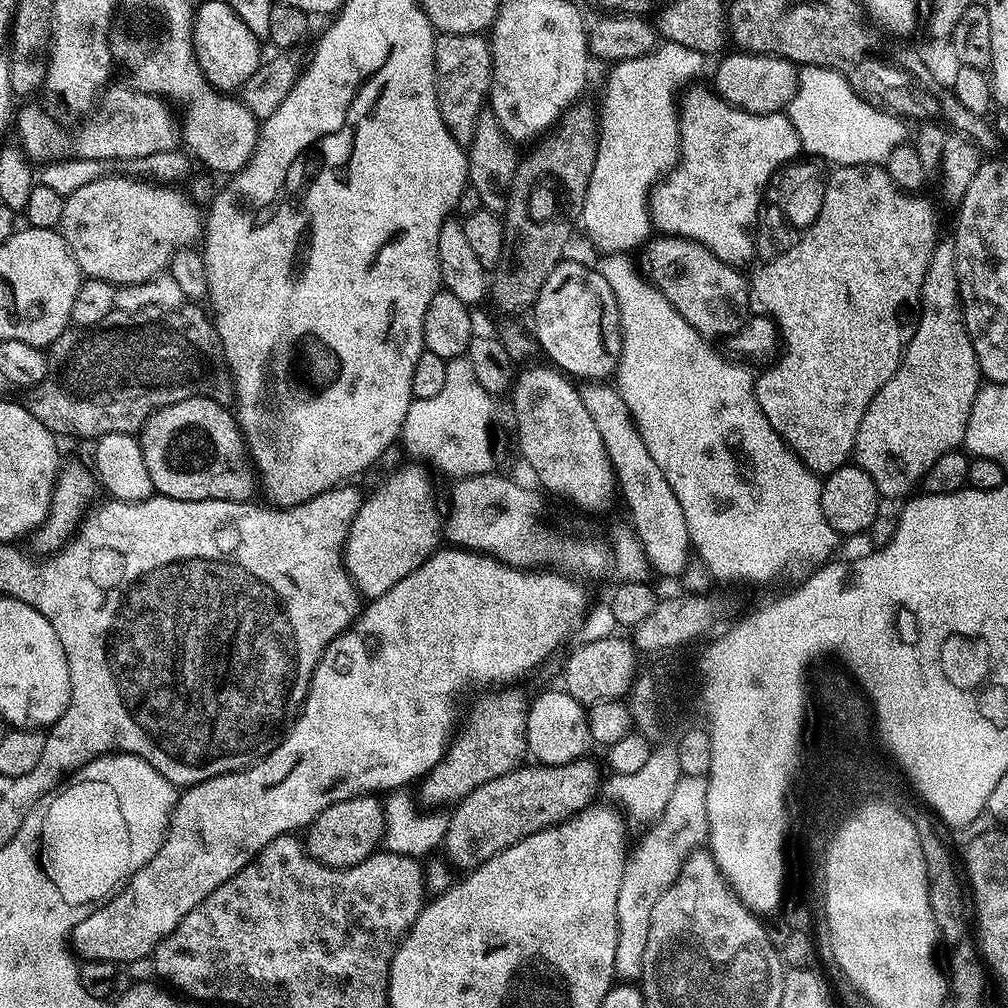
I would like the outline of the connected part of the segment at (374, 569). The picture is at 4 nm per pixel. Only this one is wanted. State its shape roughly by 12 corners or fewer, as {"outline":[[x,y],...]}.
{"outline":[[429,469],[363,497],[344,567],[384,596],[442,544]]}

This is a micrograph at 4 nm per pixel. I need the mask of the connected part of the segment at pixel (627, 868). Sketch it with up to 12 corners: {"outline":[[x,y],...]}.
{"outline":[[681,775],[624,861],[616,976],[636,982],[654,904],[708,839],[702,776]]}

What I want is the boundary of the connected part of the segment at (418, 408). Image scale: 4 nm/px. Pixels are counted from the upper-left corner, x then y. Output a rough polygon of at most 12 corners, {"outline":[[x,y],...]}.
{"outline":[[467,358],[413,399],[405,450],[456,480],[493,471],[492,400]]}

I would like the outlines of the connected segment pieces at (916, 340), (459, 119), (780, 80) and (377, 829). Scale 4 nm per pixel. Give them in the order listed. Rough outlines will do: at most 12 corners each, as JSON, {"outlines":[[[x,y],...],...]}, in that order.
{"outlines":[[[937,243],[855,463],[907,497],[963,445],[982,387],[956,251]],[[480,34],[437,35],[436,101],[456,145],[474,138],[490,92]],[[733,51],[715,91],[750,114],[784,112],[797,65]],[[351,796],[315,813],[308,855],[349,868],[384,839],[384,806]]]}

